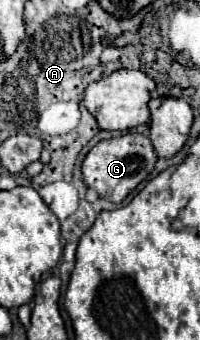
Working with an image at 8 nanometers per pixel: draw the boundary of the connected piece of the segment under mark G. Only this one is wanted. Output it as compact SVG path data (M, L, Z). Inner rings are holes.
M125 133L121 137L97 143L87 153L87 157L83 159L81 173L83 173L83 181L89 189L97 191L99 197L119 205L153 171L155 161L157 161L155 149L153 149L151 141L145 135Z

